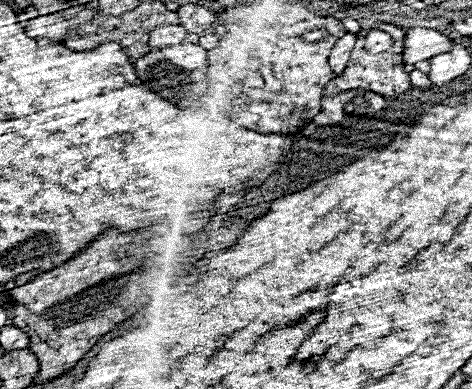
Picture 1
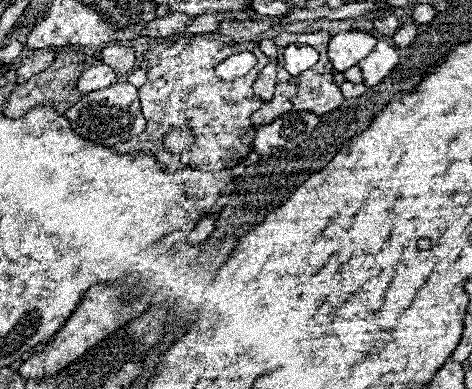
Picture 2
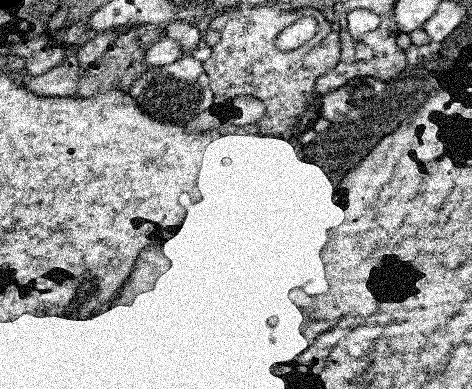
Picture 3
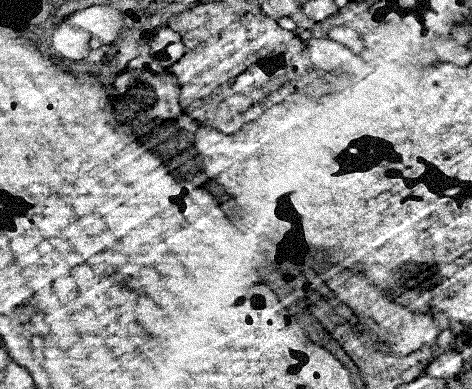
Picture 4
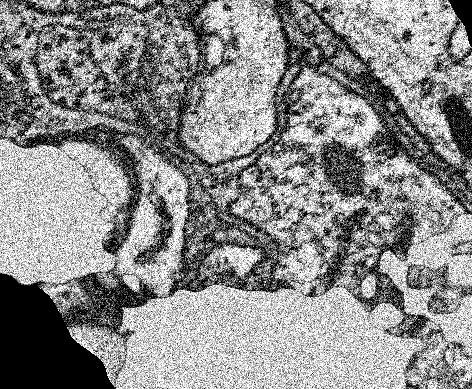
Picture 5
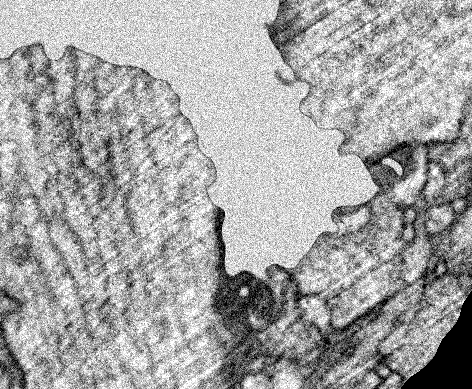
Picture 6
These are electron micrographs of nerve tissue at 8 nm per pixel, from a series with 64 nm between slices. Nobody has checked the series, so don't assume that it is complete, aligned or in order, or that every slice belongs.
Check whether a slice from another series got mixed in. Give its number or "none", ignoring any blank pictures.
5

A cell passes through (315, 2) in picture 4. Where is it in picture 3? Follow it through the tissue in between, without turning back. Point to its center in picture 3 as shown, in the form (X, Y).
(188, 35)

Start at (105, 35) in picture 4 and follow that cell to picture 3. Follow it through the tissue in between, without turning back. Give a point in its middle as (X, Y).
(412, 11)

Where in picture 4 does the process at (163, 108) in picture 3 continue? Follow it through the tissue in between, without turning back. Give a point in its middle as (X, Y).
(336, 65)

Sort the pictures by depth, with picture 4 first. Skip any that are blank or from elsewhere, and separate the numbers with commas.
4, 6, 1, 2, 3

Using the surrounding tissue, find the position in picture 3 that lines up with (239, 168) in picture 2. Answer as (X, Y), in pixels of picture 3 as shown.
(308, 135)

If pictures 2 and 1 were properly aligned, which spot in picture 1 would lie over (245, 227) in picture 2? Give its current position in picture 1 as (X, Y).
(287, 194)

